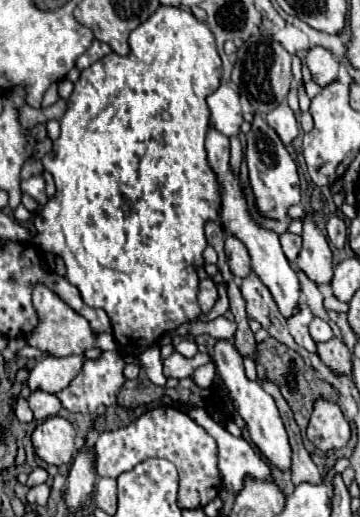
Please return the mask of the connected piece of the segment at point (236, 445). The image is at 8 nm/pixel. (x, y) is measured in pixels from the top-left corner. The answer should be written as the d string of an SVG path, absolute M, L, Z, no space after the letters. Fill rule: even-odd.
M191 403L181 405L181 409L217 441L219 473L221 473L221 479L227 485L231 485L233 495L241 491L245 475L251 475L255 479L271 479L267 463L243 437L233 437L225 427L213 421L213 417L197 405L191 405Z

